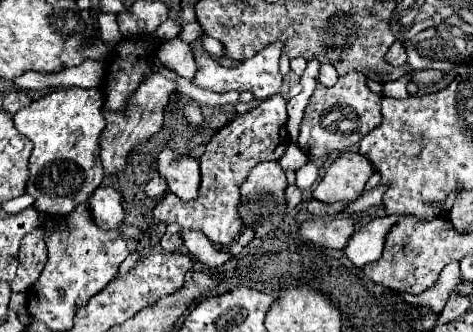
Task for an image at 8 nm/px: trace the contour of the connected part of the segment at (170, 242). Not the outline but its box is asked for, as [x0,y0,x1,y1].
[159,234,183,252]

